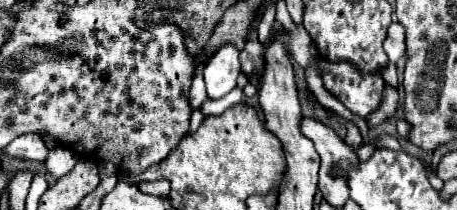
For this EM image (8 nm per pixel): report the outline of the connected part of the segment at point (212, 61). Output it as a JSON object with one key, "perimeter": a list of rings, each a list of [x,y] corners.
{"perimeter":[[[219,46],[215,54],[207,60],[205,66],[205,84],[211,100],[217,100],[229,94],[237,86],[237,76],[241,74],[239,48],[237,46]]]}

